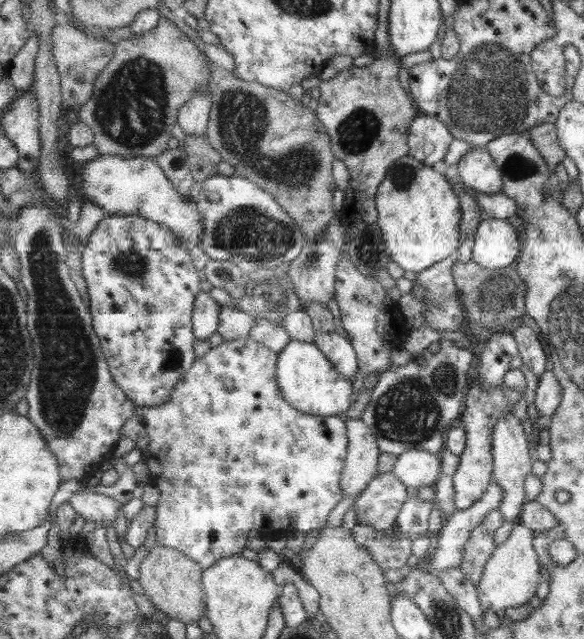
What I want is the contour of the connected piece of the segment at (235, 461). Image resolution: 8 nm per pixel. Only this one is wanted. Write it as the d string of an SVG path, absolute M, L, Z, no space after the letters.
M239 338L238 340L225 341L208 353L197 358L194 366L175 386L171 398L161 406L137 406L136 415L144 421L151 441L149 449L142 452L142 462L149 467L151 484L160 492L156 505L156 536L154 540L159 545L170 546L182 551L189 558L195 559L204 569L213 566L219 559L240 555L241 550L247 546L251 530L285 530L286 527L296 531L309 533L325 526L331 510L343 500L342 472L346 468L346 459L349 454L350 440L346 422L337 416L323 417L315 414L305 414L297 410L283 396L279 387L279 352L259 343L254 339Z

